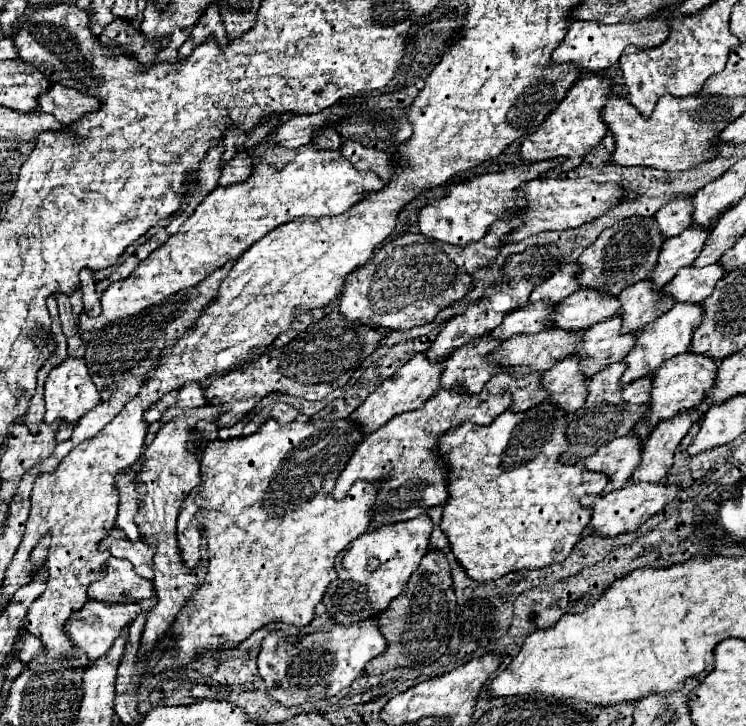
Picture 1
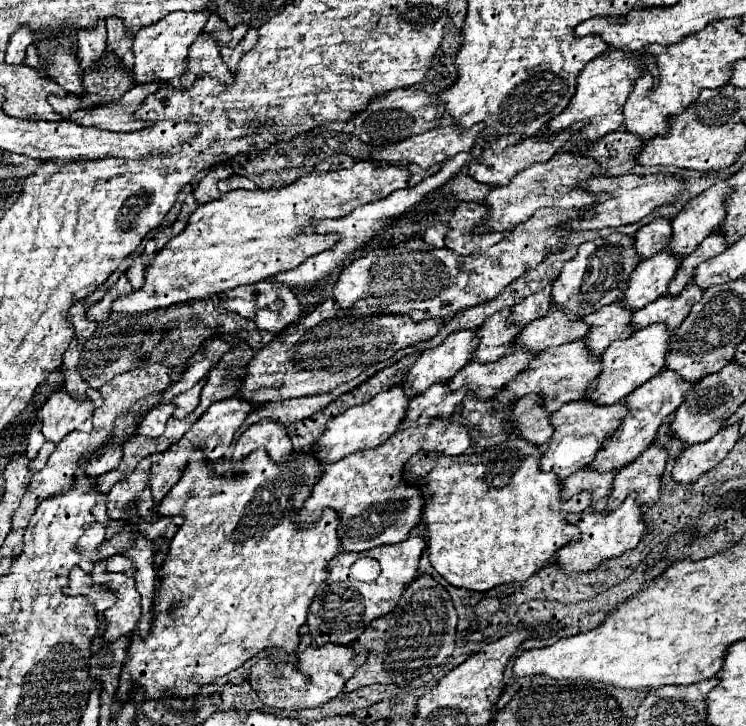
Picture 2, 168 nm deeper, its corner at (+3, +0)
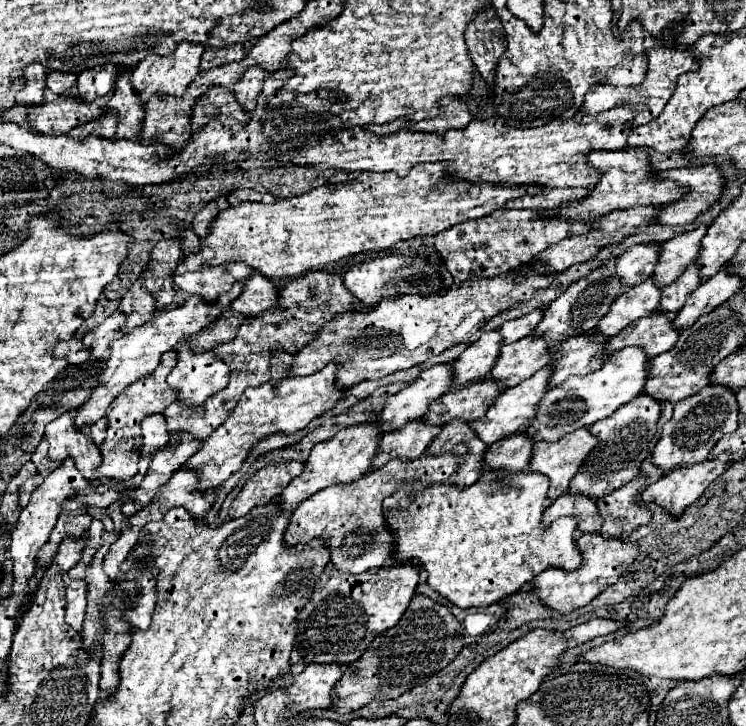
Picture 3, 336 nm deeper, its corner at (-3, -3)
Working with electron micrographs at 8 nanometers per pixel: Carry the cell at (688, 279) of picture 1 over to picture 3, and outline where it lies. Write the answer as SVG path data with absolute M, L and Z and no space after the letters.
M654 311L650 317L630 323L618 335L610 337L604 351L614 353L622 347L638 345L638 347L644 347L648 359L652 359L664 351L670 351L678 335L680 335L680 329L674 327L672 317L662 311Z

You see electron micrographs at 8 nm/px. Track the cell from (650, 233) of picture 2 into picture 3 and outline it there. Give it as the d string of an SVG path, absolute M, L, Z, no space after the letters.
M642 243L630 247L616 259L616 275L626 285L636 285L648 279L660 259L660 243Z

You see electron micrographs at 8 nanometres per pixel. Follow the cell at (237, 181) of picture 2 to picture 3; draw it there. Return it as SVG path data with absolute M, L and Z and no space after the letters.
M234 189L230 195L228 195L228 201L230 205L238 205L242 201L262 201L262 203L274 203L276 199L270 195L270 193L258 193L254 189Z

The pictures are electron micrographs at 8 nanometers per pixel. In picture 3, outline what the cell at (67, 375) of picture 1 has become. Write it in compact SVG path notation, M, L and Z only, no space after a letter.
M66 411L64 415L60 415L52 423L48 423L44 437L50 445L48 457L52 461L72 457L76 461L76 467L82 471L82 475L86 479L98 479L100 483L106 485L106 479L102 479L94 471L98 467L98 463L102 461L100 451L98 451L96 443L82 429L78 429L74 425L74 417L70 411Z

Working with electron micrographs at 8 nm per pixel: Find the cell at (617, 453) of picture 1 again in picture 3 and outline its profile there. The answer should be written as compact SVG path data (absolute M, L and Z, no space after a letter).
M564 493L556 501L552 501L550 507L544 511L544 523L552 523L558 517L574 515L578 517L578 529L580 531L600 531L602 527L602 515L598 513L596 501L586 495L572 495Z

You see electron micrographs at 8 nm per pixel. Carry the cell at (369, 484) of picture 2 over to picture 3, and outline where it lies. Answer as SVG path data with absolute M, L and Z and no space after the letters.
M456 443L452 447L452 453L442 455L430 455L424 453L420 459L394 459L380 469L374 469L366 475L362 475L358 481L352 483L340 483L326 487L324 491L318 491L310 495L304 503L296 507L292 513L290 525L284 533L286 545L306 543L314 537L322 537L330 545L330 563L338 567L340 571L368 571L370 567L382 567L392 559L394 553L394 539L386 539L386 527L384 527L384 513L382 513L382 501L384 497L392 495L396 487L400 487L402 481L422 477L426 483L442 481L446 483L456 467L460 467L462 457L466 457L468 445Z

